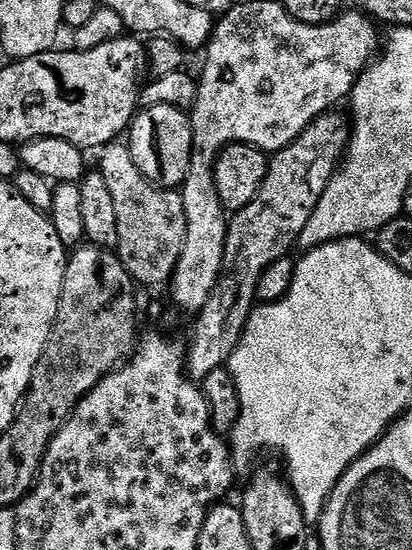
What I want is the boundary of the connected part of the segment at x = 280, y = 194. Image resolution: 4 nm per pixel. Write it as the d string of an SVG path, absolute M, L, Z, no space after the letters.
M337 113L321 115L295 142L269 159L267 177L263 177L255 201L229 219L219 281L211 297L207 297L207 305L196 312L193 340L187 343L190 379L203 381L207 373L228 364L258 302L256 286L264 270L297 247L299 233L303 233L311 213L315 213L315 205L319 205L319 197L333 180L349 145L350 120L333 114Z

